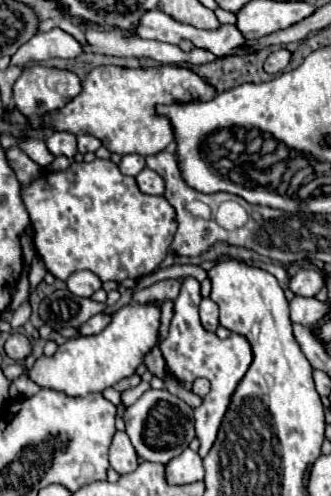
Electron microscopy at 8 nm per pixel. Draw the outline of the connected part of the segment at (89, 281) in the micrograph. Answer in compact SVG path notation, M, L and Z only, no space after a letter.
M75 271L67 279L67 289L79 297L91 297L93 291L101 289L101 279L91 271Z

